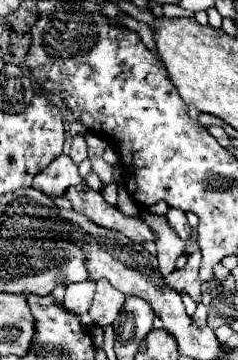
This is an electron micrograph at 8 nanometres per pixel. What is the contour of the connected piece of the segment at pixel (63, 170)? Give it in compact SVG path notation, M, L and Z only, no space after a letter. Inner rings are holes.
M61 154L59 159L51 161L49 167L45 167L35 177L33 187L45 195L59 197L67 187L79 185L79 183L81 183L81 175L77 171L77 165L71 161L69 155Z

